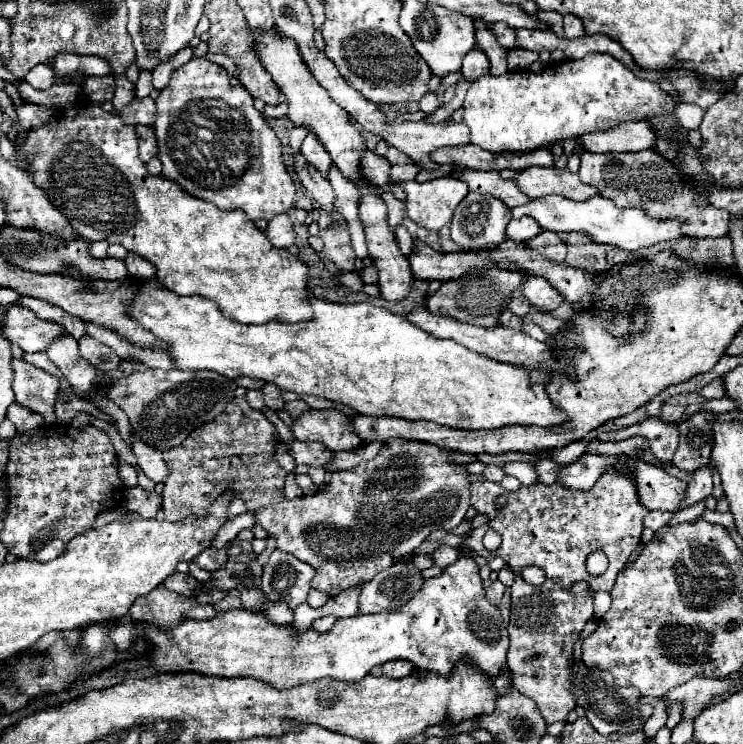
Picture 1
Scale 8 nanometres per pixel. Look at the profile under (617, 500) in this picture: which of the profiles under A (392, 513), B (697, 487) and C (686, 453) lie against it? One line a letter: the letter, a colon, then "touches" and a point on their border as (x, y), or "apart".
A: touches (469, 493)
B: apart
C: apart

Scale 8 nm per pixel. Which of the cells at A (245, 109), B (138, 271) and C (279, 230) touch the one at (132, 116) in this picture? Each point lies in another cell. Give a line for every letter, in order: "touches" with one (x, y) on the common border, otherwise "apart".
A: touches (157, 113)
B: apart
C: apart

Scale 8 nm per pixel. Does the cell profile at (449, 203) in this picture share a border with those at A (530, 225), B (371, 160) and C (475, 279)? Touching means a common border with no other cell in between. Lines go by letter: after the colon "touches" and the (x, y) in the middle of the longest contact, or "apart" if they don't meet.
A: apart
B: touches (403, 193)
C: apart

